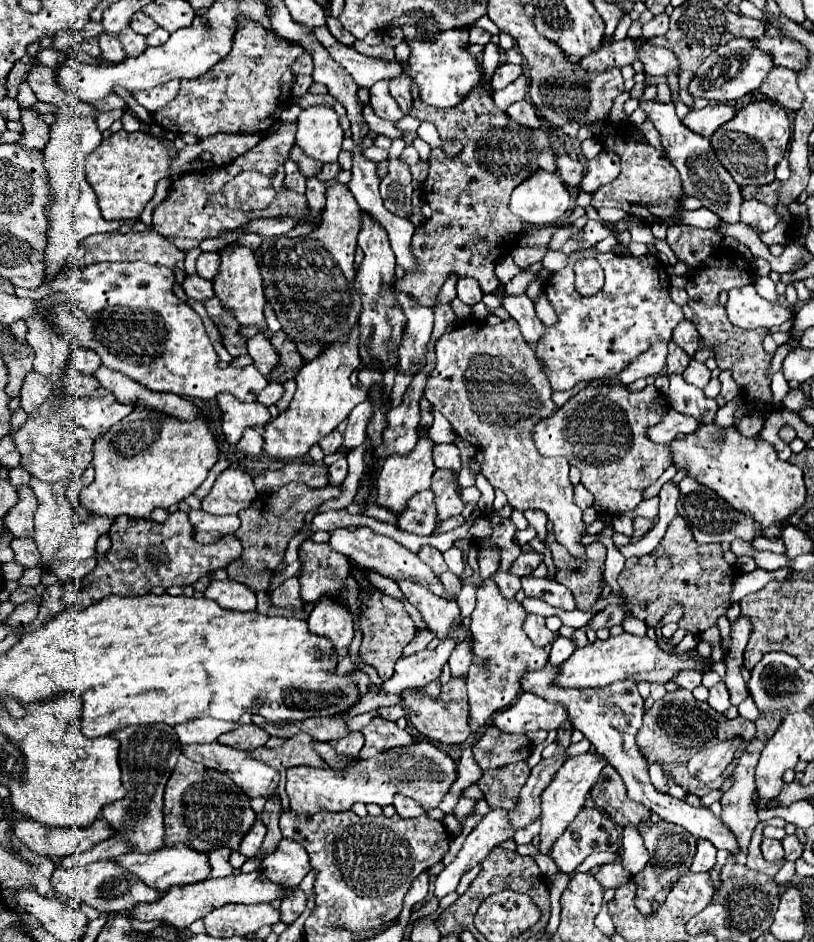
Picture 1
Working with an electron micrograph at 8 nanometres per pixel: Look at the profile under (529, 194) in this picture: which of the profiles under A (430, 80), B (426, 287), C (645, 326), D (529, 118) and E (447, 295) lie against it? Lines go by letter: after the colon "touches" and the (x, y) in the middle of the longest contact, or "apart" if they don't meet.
A: apart
B: touches (510, 196)
C: apart
D: apart
E: apart

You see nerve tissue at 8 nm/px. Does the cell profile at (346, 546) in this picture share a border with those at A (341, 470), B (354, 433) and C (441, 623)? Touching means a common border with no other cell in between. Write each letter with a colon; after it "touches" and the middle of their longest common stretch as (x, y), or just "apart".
A: apart
B: apart
C: touches (424, 587)

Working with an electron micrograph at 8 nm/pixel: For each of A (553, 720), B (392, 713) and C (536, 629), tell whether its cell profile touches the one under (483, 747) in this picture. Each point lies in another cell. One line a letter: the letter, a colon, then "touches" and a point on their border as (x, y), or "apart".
A: touches (507, 731)
B: apart
C: apart

